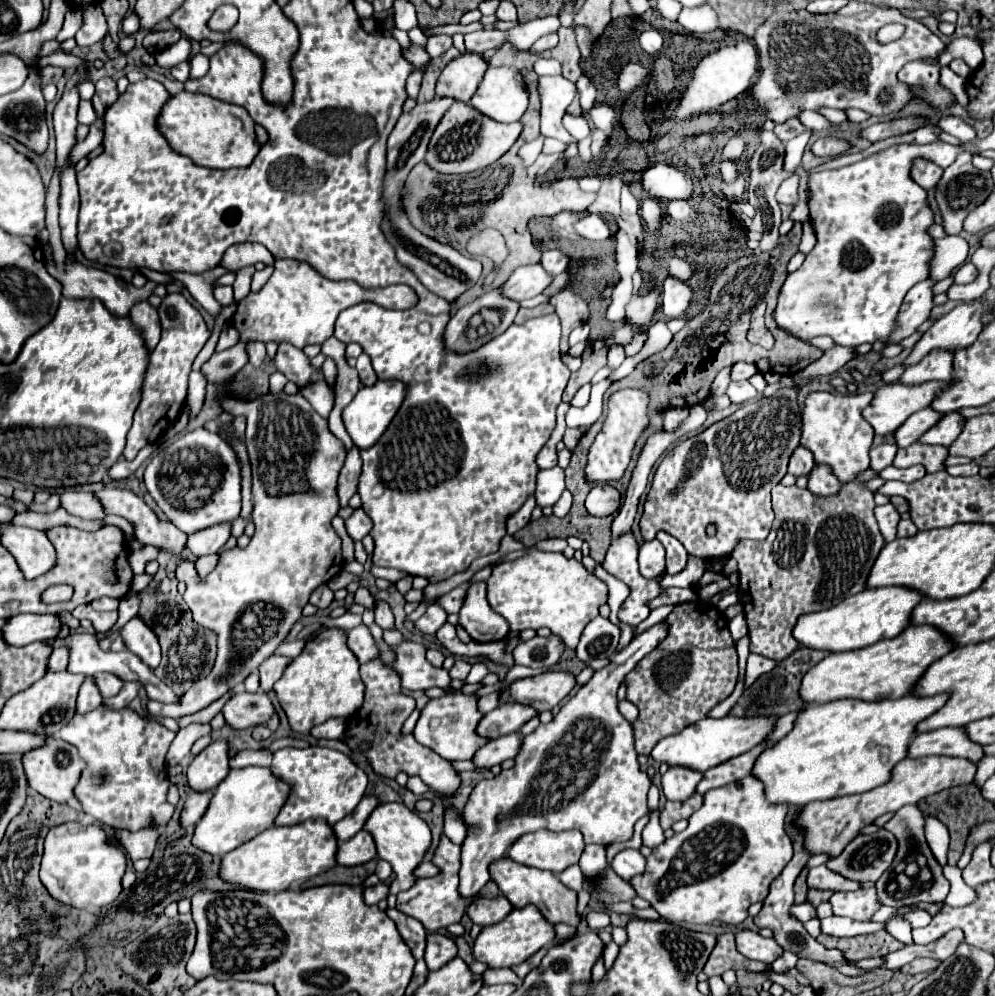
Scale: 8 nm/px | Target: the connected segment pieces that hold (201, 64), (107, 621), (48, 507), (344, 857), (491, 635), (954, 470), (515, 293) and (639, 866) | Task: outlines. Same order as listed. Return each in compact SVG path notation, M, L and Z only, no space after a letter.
M197 54L197 56L191 58L189 64L191 64L191 76L189 76L189 78L191 78L191 80L193 80L193 78L197 80L197 78L201 78L201 76L207 72L207 68L209 68L209 58L203 56L203 54Z
M79 608L73 612L75 618L89 618L95 626L97 632L103 632L103 630L109 630L115 620L117 620L117 612L95 612L95 610L87 610L87 608Z
M51 494L51 498L45 504L33 504L33 506L29 506L29 510L35 510L35 512L55 512L57 508L61 508L59 494Z
M367 832L355 834L351 840L341 842L337 850L337 864L339 866L359 866L369 860L373 860L375 854L375 844L373 838Z
M473 582L467 588L465 602L459 612L459 624L477 642L503 640L509 634L509 624L501 614L493 612L485 594L487 594L485 582Z
M963 464L963 466L951 466L947 468L951 476L975 476L979 472L977 464Z
M539 264L519 266L513 270L509 280L505 280L501 284L501 294L509 300L521 302L521 300L527 300L527 298L541 294L551 284L551 280L553 278L547 276Z
M631 848L621 850L621 852L613 858L613 862L611 862L613 870L615 870L617 876L621 876L623 880L631 880L633 876L643 874L643 872L645 872L645 864L647 864L645 856L643 856L639 850L631 850Z

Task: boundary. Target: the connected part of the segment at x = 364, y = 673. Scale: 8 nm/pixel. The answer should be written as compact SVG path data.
M373 658L361 666L361 680L365 682L365 702L357 712L359 720L347 720L347 730L341 740L353 752L357 752L357 744L361 740L371 740L373 748L363 754L367 756L371 768L381 776L395 778L397 772L405 772L409 776L417 774L431 790L437 790L443 794L455 792L461 780L457 772L451 768L451 764L445 758L441 758L437 752L421 746L411 734L401 736L403 722L416 708L416 701L413 697L401 694L401 676L389 666L385 666L379 658Z

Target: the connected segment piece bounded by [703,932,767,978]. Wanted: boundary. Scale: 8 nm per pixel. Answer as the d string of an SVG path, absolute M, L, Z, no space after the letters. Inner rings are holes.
M725 932L717 938L717 946L713 948L703 972L711 976L721 976L725 970L753 970L753 972L763 972L767 966L763 962L753 962L745 958L737 948L735 948L735 936L731 932Z

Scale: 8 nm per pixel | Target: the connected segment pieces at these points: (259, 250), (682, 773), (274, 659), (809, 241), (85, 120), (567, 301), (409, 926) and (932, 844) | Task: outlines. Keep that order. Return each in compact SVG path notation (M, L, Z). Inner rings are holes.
M245 242L245 244L233 244L223 260L221 260L221 266L225 266L227 270L241 270L241 268L247 268L247 266L253 266L257 262L263 262L263 264L273 264L273 256L271 252L261 246L261 244L251 244L251 242Z
M669 768L661 778L663 794L667 800L685 802L697 792L697 784L701 782L701 778L703 774L689 768Z
M269 656L261 666L259 666L259 672L261 672L261 690L269 692L273 688L273 684L281 678L285 666L289 664L291 660L285 658L285 656Z
M805 218L805 220L803 220L803 238L801 238L799 250L809 254L809 250L813 248L813 244L815 244L815 238L813 238L813 228L811 228L811 224L809 224L809 218Z
M81 100L81 102L79 102L77 120L79 120L79 124L87 124L87 126L91 126L91 124L97 120L97 112L95 112L91 100Z
M563 290L559 294L555 294L551 298L551 304L547 303L545 306L545 312L552 313L557 312L557 316L561 318L561 326L563 326L563 333L560 340L561 353L567 353L570 349L568 345L569 332L577 326L583 326L589 318L589 308L587 308L587 302L581 300L573 290Z
M395 908L387 910L387 914L395 920L397 930L401 932L401 938L411 948L411 954L415 956L416 960L421 959L426 947L427 932L425 932L425 928L415 918L409 918L409 916L405 916L403 912L399 912Z
M925 816L925 838L927 844L931 848L931 852L935 854L937 862L943 866L947 862L947 848L949 848L949 832L947 828L941 824L941 820L933 818L933 816Z

